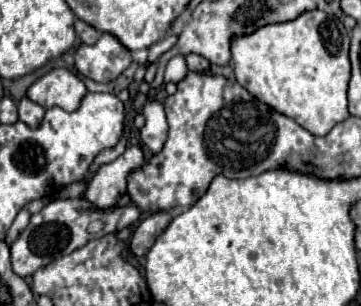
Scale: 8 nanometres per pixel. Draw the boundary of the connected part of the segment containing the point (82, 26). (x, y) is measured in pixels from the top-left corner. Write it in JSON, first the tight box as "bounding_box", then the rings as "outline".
{"bounding_box":[74,20,100,44],"outline":[[[76,20],[74,30],[76,30],[78,38],[80,38],[84,44],[94,44],[94,42],[98,40],[98,36],[100,36],[90,24],[86,24],[86,22],[82,22],[82,20]]]}

